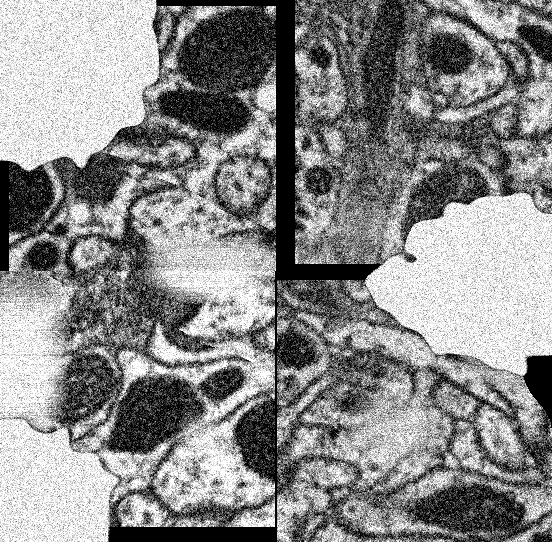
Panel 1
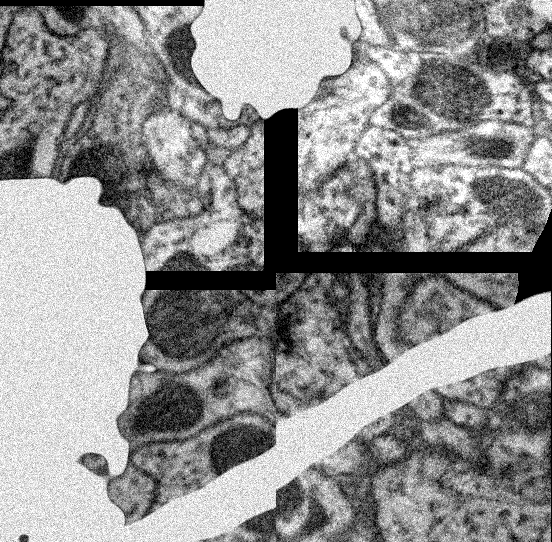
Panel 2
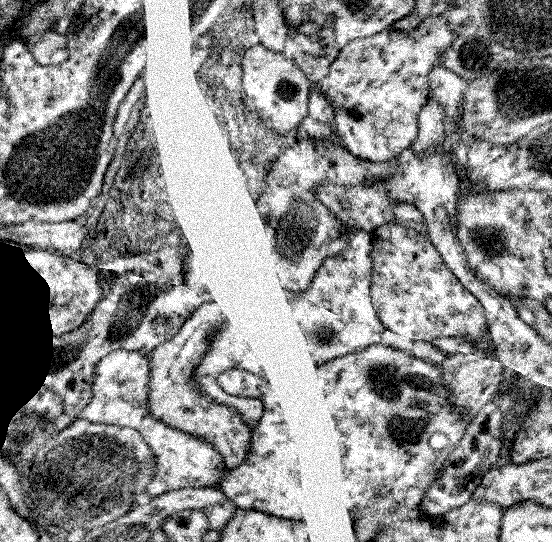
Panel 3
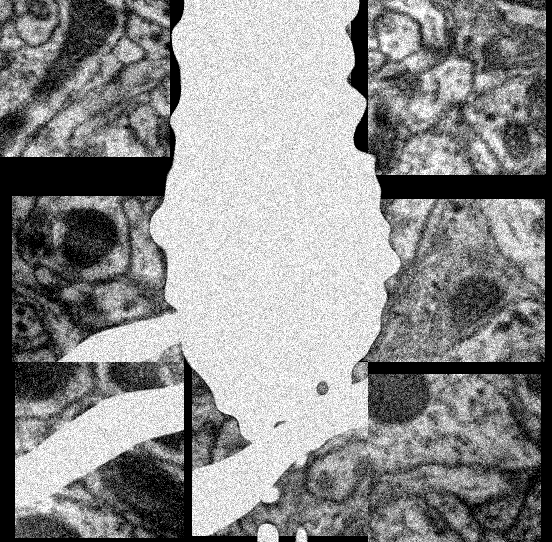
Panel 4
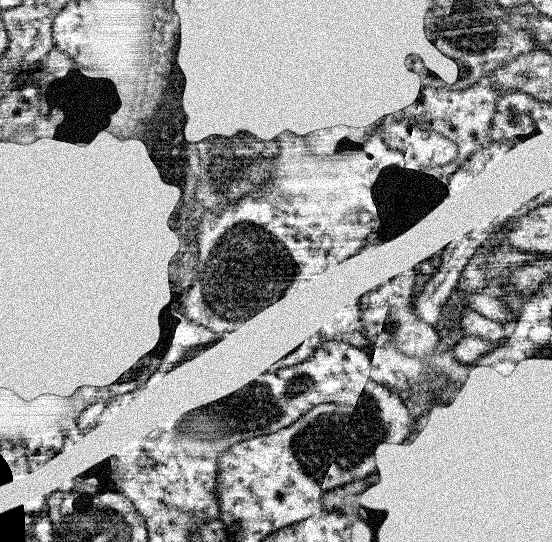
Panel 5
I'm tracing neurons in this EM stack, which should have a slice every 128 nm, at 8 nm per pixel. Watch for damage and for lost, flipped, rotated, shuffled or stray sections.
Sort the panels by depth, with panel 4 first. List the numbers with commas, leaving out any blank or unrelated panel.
4, 3, 2, 5, 1

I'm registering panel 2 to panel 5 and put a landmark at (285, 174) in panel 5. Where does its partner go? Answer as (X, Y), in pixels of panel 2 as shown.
(228, 214)

